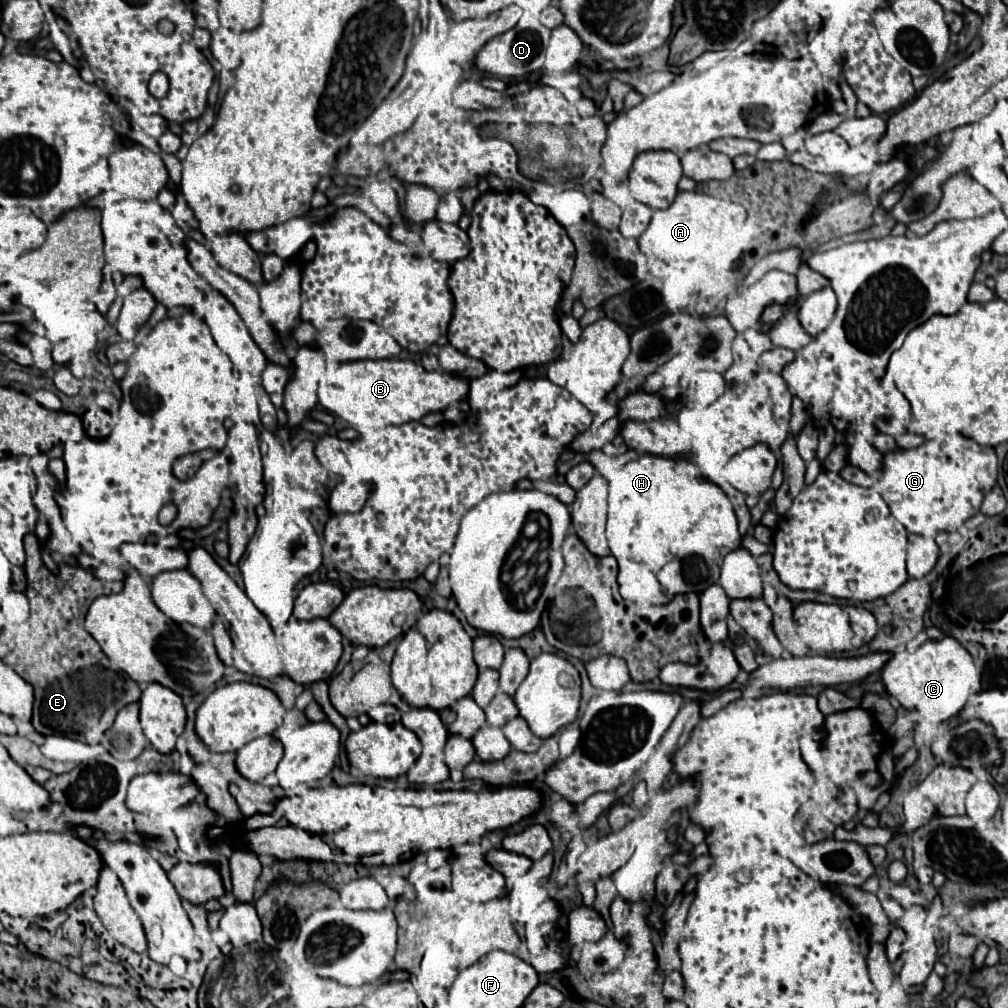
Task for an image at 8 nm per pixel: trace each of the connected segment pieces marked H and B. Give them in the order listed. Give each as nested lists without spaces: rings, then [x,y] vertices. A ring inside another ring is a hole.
[[[643,454],[637,460],[627,462],[609,478],[607,504],[607,542],[611,556],[615,556],[619,564],[617,584],[621,596],[629,602],[659,598],[659,602],[665,604],[677,594],[701,594],[705,588],[717,584],[725,554],[741,548],[741,534],[729,498],[719,486],[705,482],[699,468],[687,458]]]
[[[401,358],[355,360],[329,366],[319,384],[319,404],[341,416],[355,430],[421,420],[429,412],[443,412],[449,402],[465,400],[469,384],[445,372],[427,372],[421,364]]]

